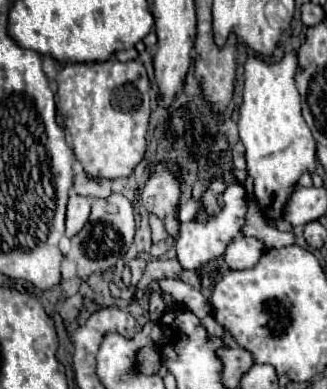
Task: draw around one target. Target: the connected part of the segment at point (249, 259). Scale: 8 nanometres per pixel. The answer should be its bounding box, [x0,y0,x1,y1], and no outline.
[221,234,263,270]

